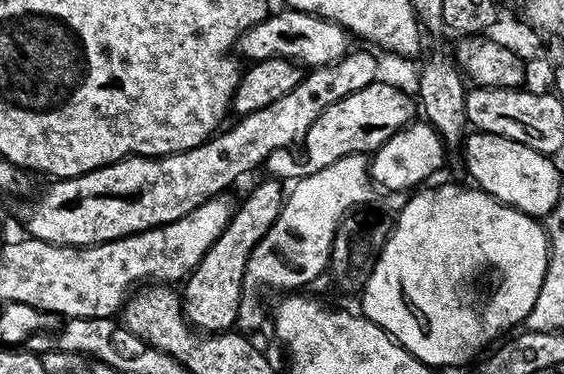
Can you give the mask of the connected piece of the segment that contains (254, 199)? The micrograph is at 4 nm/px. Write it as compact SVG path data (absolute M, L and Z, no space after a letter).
M272 178L264 179L259 181L246 194L245 201L241 205L238 203L234 207L233 216L227 222L223 234L219 234L219 238L209 247L207 254L203 254L203 258L196 264L193 271L189 273L187 279L184 281L183 307L185 309L185 318L194 328L200 330L202 333L227 332L236 325L239 306L241 305L241 295L247 290L245 282L247 262L251 258L255 246L264 238L267 230L271 230L271 226L275 226L275 218L279 218L279 214L283 210L287 199L287 192L283 187L282 181Z

